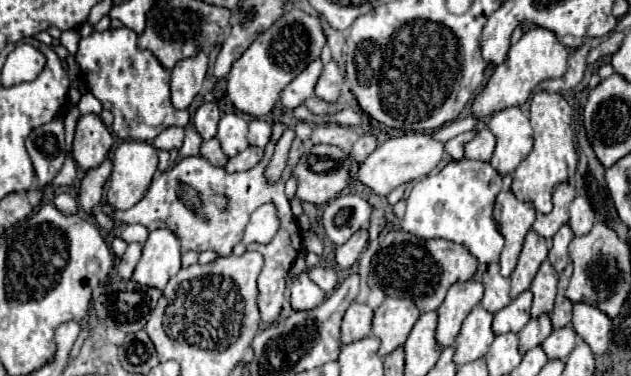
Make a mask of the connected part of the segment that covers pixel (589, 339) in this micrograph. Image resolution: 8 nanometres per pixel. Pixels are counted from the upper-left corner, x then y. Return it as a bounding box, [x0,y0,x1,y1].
[573,302,612,356]

